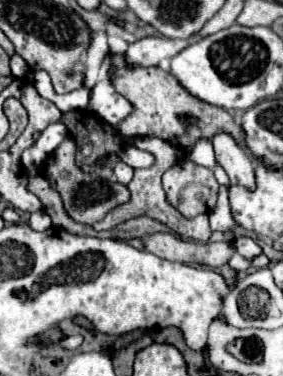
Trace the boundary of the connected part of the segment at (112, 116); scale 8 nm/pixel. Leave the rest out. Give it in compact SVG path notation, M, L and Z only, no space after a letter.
M111 80L111 84L95 84L95 86L93 86L89 108L91 108L91 114L93 114L93 116L97 116L99 120L105 120L105 122L109 122L109 124L117 124L117 122L121 122L123 118L127 118L127 116L133 112L133 106L131 106L125 98L121 98L121 94L117 94L117 92L113 90L113 80Z

